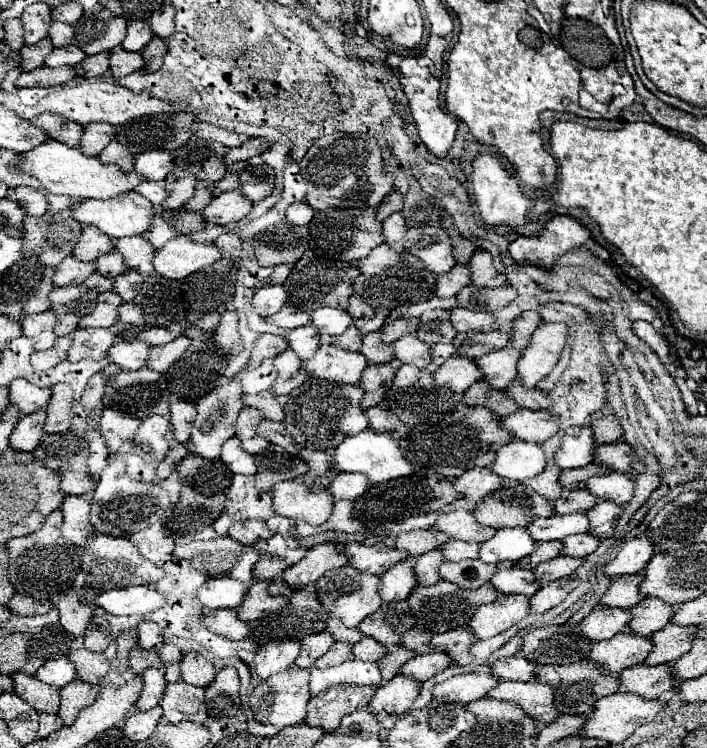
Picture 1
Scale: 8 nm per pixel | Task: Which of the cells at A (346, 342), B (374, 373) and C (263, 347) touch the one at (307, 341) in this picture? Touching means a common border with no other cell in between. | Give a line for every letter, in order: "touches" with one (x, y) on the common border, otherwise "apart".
A: apart
B: apart
C: touches (287, 341)

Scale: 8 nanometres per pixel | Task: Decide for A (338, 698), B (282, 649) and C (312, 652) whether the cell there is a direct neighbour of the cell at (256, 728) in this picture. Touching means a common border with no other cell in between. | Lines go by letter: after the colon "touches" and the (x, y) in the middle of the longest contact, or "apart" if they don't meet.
A: touches (306, 708)
B: touches (277, 672)
C: touches (301, 666)

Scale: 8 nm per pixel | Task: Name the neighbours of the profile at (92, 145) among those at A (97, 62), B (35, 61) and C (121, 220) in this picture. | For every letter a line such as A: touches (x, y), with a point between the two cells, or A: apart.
A: apart
B: apart
C: apart

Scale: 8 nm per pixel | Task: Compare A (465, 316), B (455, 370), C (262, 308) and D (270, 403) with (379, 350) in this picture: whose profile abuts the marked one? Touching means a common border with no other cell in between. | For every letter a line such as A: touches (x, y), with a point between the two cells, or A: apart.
A: apart
B: apart
C: apart
D: apart

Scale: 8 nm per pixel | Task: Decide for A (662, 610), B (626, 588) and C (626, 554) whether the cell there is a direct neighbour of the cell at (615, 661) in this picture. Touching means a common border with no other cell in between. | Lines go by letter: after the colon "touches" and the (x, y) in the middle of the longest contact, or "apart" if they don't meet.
A: touches (638, 634)
B: apart
C: apart

